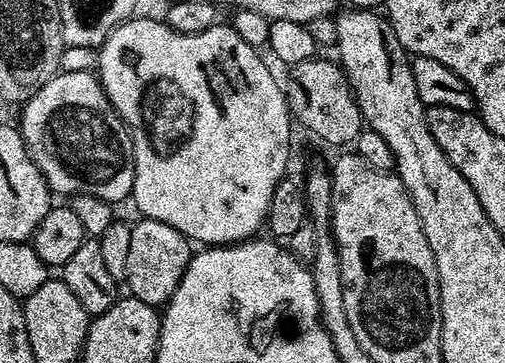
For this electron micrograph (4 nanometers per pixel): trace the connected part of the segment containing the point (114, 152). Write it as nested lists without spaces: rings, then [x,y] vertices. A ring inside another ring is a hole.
[[[61,70],[34,97],[23,104],[18,120],[20,135],[28,147],[30,157],[38,165],[49,187],[57,196],[71,197],[77,193],[102,197],[108,203],[119,205],[132,194],[134,185],[134,149],[132,135],[112,108],[108,94],[104,92],[99,78],[88,71]],[[40,127],[52,127],[56,135],[56,147],[64,159],[72,159],[72,167],[84,175],[84,183],[68,183],[68,171],[62,171],[60,163],[48,159],[48,131]]]

